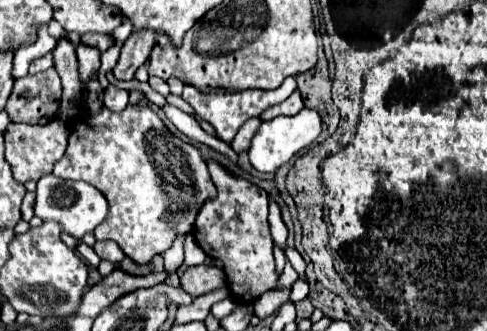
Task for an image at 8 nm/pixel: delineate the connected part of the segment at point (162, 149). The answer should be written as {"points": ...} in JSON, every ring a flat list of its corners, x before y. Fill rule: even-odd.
{"points":[[127,105,119,113,103,109,95,117,81,113,79,121,67,125,71,125,69,147,55,163,53,175,87,181,105,195,109,213,93,231,95,239,115,241,137,265,147,265,155,255,167,251,177,235,191,233,205,201,217,195,199,149,175,139,149,107],[159,137,165,141,159,143]]}

